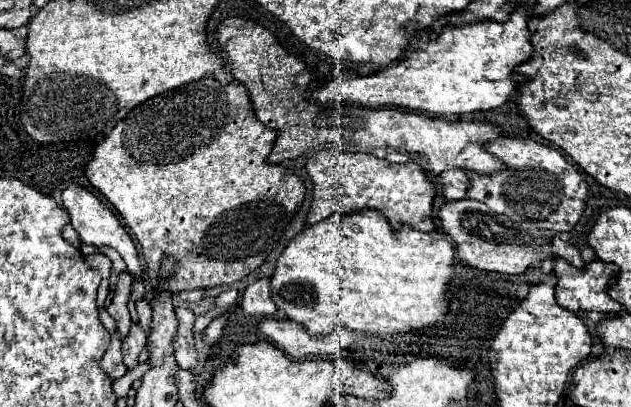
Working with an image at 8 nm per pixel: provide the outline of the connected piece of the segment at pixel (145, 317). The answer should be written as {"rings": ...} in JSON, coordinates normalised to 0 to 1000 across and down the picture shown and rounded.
{"rings":[[[230,735],[216,742],[216,764],[222,799],[233,823],[238,821],[238,796],[241,786],[241,762],[236,744]]]}

